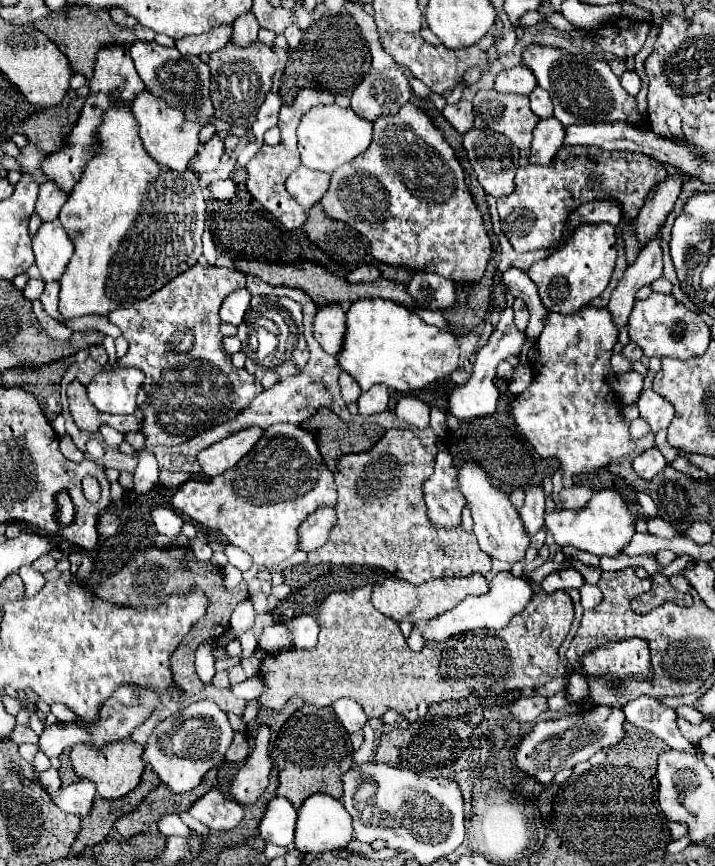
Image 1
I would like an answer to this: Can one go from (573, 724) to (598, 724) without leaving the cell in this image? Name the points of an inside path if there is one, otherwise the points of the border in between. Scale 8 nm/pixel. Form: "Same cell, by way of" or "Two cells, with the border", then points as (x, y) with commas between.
Same cell, by way of (585, 726)

